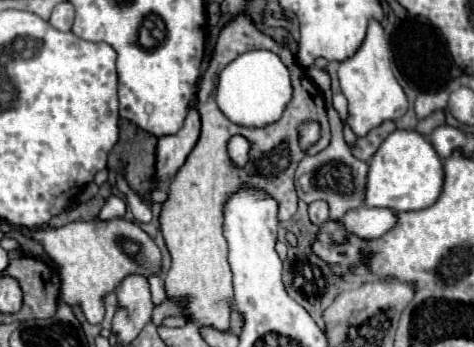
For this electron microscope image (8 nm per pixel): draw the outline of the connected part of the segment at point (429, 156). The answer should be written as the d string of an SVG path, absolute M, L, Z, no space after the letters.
M397 129L377 149L369 161L367 175L367 207L389 207L397 213L417 211L431 207L441 195L441 183L445 181L443 161L433 145L417 131Z

